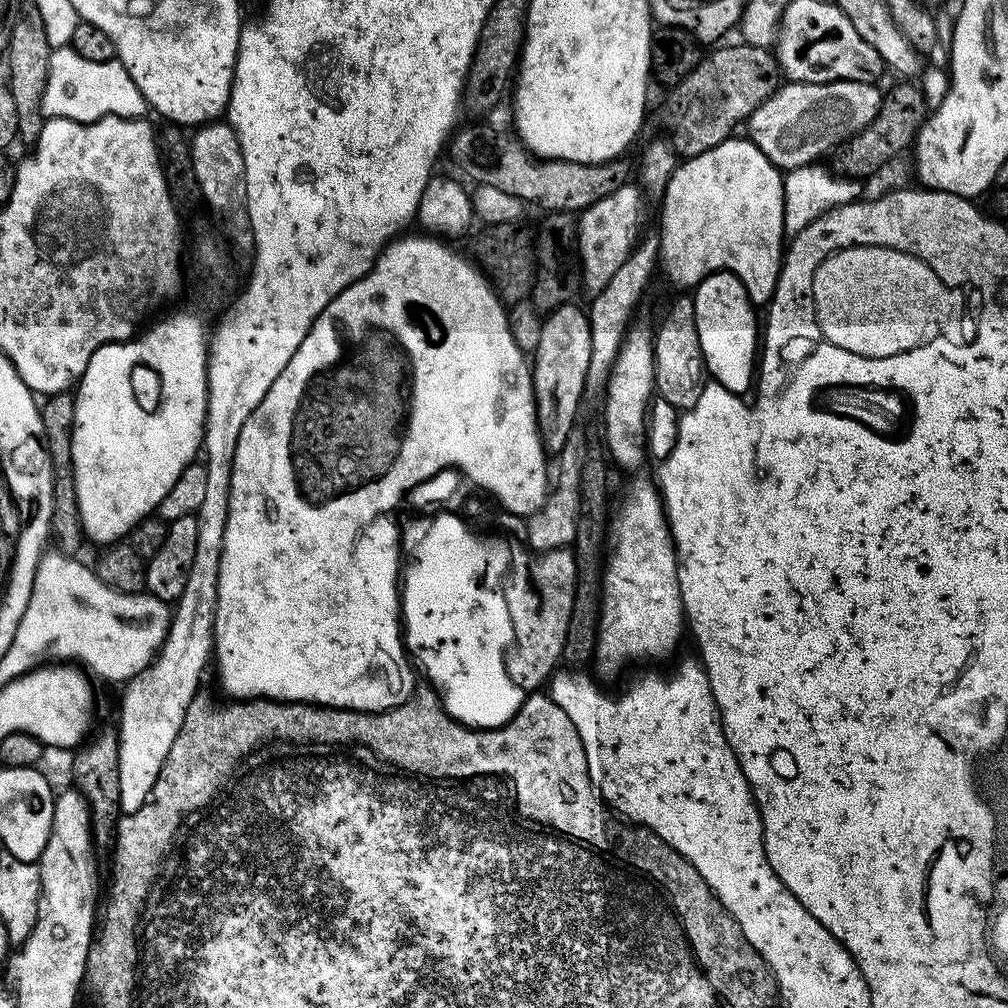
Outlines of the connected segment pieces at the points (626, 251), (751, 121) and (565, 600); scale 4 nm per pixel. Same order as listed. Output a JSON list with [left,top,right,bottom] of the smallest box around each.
[[578,183,646,294],[746,80,882,170],[504,546,576,690]]

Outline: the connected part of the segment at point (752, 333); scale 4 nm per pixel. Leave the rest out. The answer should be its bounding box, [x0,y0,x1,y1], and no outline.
[694,270,758,394]

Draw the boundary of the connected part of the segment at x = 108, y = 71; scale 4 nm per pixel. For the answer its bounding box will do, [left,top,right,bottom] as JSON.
[41,46,147,123]

